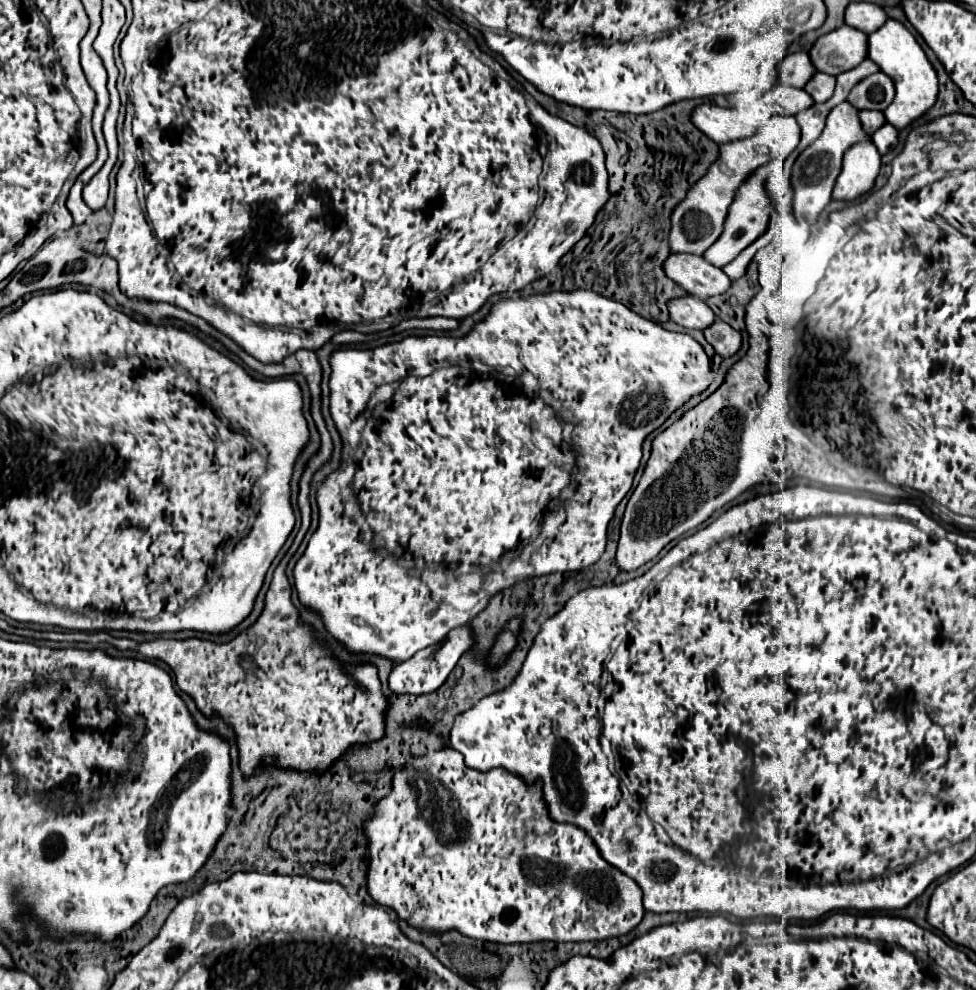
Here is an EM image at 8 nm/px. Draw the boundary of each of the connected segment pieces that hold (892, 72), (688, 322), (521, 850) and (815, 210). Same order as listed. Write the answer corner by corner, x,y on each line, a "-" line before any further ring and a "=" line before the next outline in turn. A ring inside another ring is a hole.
887,20
877,32
869,36
869,58
893,80
897,94
891,106
885,110
885,118
895,128
903,130
911,122
919,120
937,100
937,74
927,60
923,48
915,36
897,20
=
683,296
683,298
671,300
669,316
675,324
691,328
691,330
705,330
717,320
713,310
695,296
=
445,748
439,752
429,752
421,758
409,758
405,762
405,768
395,774
393,778
393,792
375,804
373,818
365,824
365,836
369,836
369,872
367,872
367,888
369,894
383,906
391,906
399,918
407,920
411,926
419,930
435,930
445,932
449,928
457,928
461,934
469,938
489,940
489,942
501,942
501,944
523,944
523,942
541,942
541,940
553,940
553,942
583,942
583,940
607,940
613,936
627,934
633,930
643,914
643,894
635,880
613,868
609,862
601,860
601,854
597,848
593,848
589,836
581,832
579,828
573,828
569,824
553,824
545,812
545,802
541,800
541,790
537,784
525,784
523,780
517,780
517,776
509,776
509,772
491,770
487,774
473,772
471,768
465,768
463,756
457,754
453,748
-
593,920
591,928
585,928
585,922
=
849,102
839,104
837,108
831,110
829,118
827,118
827,126
825,132
819,136
817,144
809,146
795,162
793,166
793,176
791,176
791,184
795,188
795,198
793,198
793,208
795,210
805,210
805,220
807,224
815,224
819,214
823,212
823,208
829,204
831,200
831,190
835,186
835,180
841,172
841,162
843,162
843,154
853,146
859,144
863,140
871,140
869,134
865,134
861,120
859,120
859,110
853,108

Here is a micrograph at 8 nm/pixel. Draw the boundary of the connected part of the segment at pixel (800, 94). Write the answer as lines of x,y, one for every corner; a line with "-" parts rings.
777,84
773,90
769,90
765,94
765,98
769,102
771,102
771,94
775,94
775,98
777,98
777,102
781,106
781,114
787,114
787,116
795,116
801,110
807,110
807,108
811,108
815,104
805,90
789,88
785,84

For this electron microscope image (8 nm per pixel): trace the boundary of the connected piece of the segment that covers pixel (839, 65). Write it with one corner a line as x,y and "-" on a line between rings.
845,24
821,36
813,44
809,56
819,72
837,76
867,58
867,34

